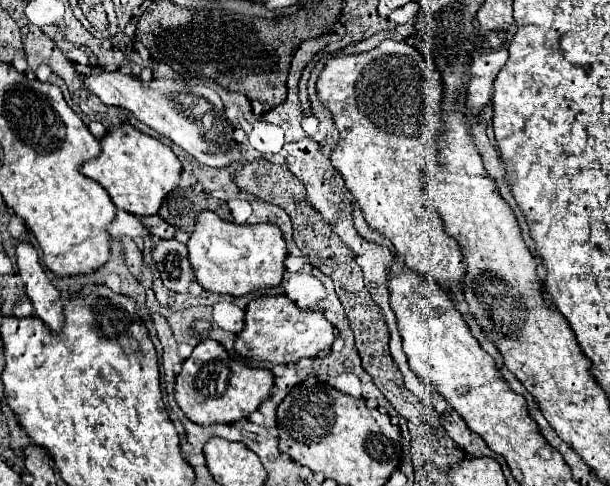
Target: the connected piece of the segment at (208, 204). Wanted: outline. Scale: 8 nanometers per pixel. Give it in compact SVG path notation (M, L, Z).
M176 188L170 192L170 196L164 200L160 208L160 218L172 224L174 228L192 234L196 218L202 210L212 210L216 212L222 220L232 222L232 214L226 202L206 194L206 198L198 196L192 188Z

